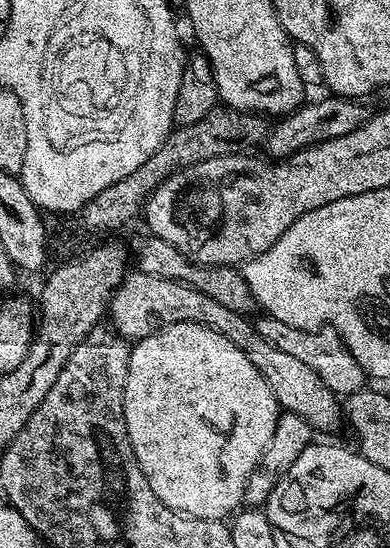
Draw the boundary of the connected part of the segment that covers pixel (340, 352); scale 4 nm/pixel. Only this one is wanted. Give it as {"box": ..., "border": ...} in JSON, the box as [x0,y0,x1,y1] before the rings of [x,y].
{"box":[254,316,366,396],"border":[[[260,316],[260,319],[255,319],[254,325],[256,327],[256,331],[262,336],[262,340],[270,340],[270,344],[274,344],[274,348],[278,348],[281,352],[287,352],[290,356],[295,356],[295,358],[298,360],[302,360],[302,364],[306,364],[306,368],[310,368],[310,372],[316,372],[318,374],[318,380],[322,380],[322,384],[326,384],[326,388],[330,388],[336,393],[336,395],[347,396],[353,394],[354,392],[358,392],[359,390],[365,389],[366,382],[364,382],[364,378],[366,378],[366,371],[360,367],[358,360],[354,360],[354,356],[346,348],[344,341],[340,339],[340,334],[337,332],[337,330],[333,330],[331,328],[321,328],[318,330],[304,331],[302,328],[290,328],[290,324],[282,324],[282,320],[274,320],[273,318],[269,318],[267,316]]]}

